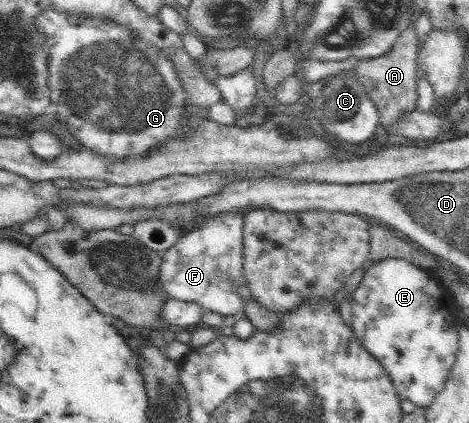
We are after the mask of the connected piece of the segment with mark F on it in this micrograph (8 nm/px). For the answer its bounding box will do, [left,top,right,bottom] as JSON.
[156,212,247,316]

